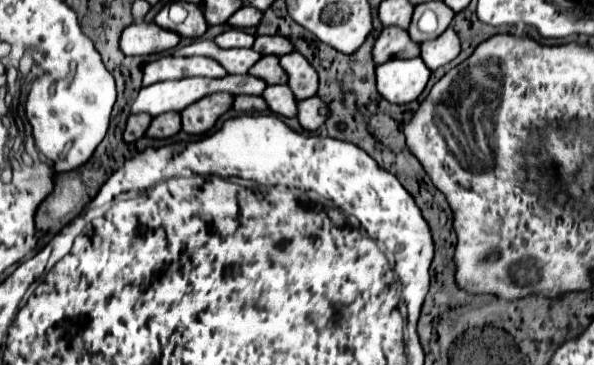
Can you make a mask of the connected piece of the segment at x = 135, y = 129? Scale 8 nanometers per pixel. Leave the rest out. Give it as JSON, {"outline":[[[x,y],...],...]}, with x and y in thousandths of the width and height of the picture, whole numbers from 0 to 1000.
{"outline":[[[237,310],[237,315],[221,315],[221,321],[214,326],[214,348],[210,348],[207,381],[210,381],[214,392],[224,392],[224,386],[237,381],[237,375],[244,370],[244,359],[247,359],[247,348],[251,348],[254,326],[258,326],[258,321],[251,321],[247,310]]]}

